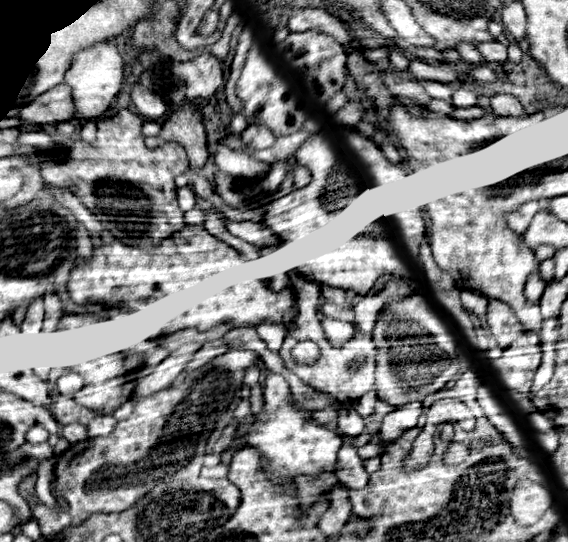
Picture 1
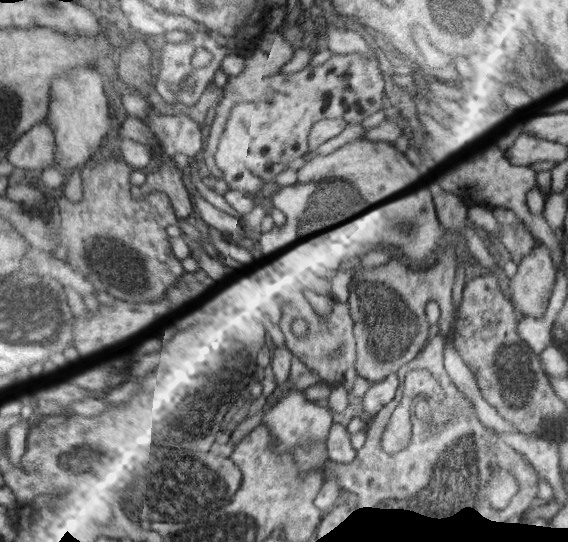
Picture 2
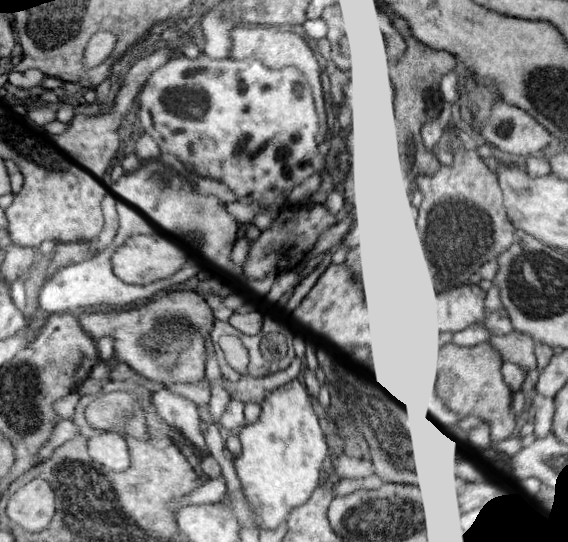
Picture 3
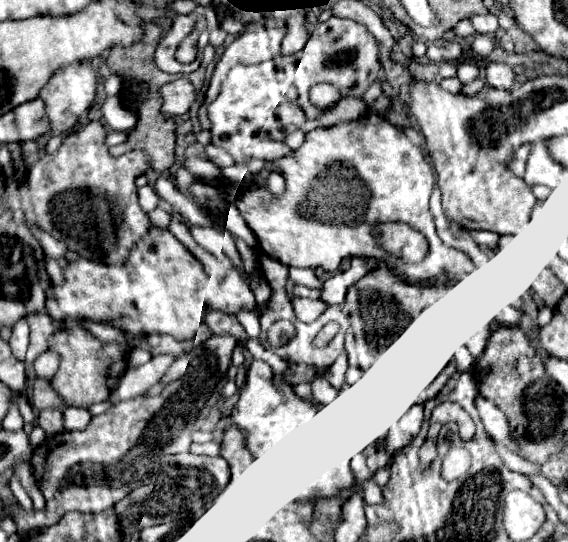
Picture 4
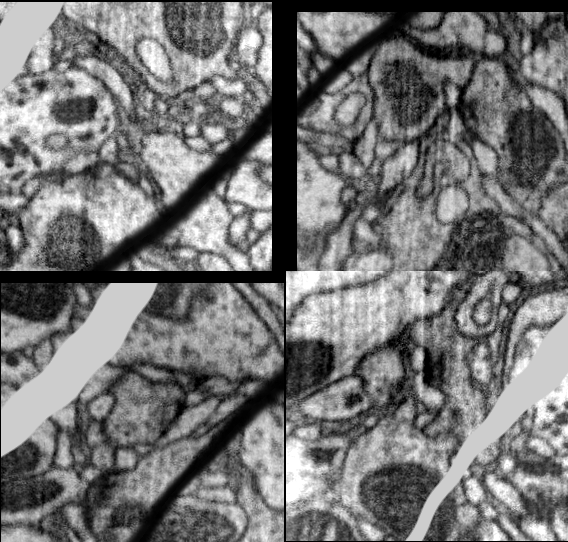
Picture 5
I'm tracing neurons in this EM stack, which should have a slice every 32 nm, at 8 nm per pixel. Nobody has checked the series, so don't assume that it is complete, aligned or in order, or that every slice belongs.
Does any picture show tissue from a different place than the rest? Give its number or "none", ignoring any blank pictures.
none

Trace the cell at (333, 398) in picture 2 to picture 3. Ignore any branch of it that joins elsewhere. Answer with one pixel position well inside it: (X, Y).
(232, 418)

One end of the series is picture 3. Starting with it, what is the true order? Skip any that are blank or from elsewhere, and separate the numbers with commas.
3, 5, 4, 1, 2

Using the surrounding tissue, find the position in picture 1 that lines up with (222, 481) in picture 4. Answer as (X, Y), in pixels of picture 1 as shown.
(233, 507)

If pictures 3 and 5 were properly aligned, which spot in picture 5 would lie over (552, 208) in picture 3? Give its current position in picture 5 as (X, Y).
(290, 466)

